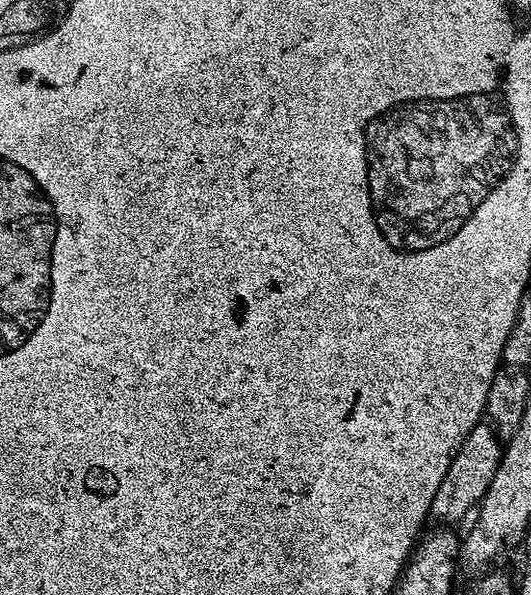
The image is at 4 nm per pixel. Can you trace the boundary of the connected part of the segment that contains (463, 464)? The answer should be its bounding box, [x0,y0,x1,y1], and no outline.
[431,421,502,524]

